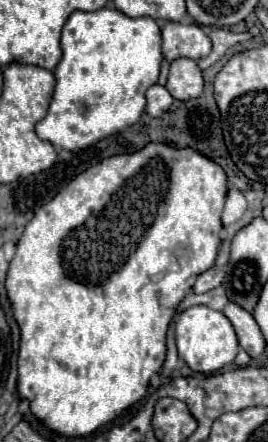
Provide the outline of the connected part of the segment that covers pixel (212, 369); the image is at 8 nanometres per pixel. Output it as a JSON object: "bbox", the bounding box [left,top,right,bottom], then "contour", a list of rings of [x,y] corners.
{"bbox":[176,306,238,374],"contour":[[[192,306],[176,318],[176,346],[178,356],[194,372],[216,374],[218,370],[230,366],[238,354],[238,340],[230,320],[208,306]]]}

